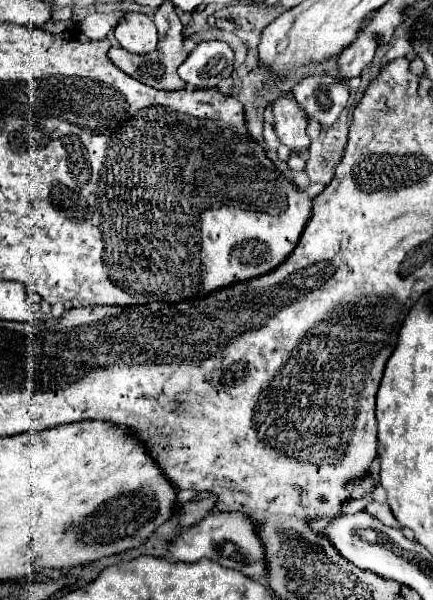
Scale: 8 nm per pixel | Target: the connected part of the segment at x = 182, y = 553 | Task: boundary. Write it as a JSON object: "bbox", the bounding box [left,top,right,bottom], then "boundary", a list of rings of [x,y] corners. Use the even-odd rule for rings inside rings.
{"bbox":[169,513,265,577],"boundary":[[[209,513],[201,523],[183,529],[171,543],[169,543],[169,555],[175,561],[199,561],[199,559],[213,559],[223,567],[239,569],[247,577],[251,575],[265,575],[265,565],[263,565],[263,547],[259,543],[259,537],[255,533],[255,523],[247,519],[243,513]],[[225,543],[233,543],[237,547],[237,557],[227,557],[223,553]]]}

